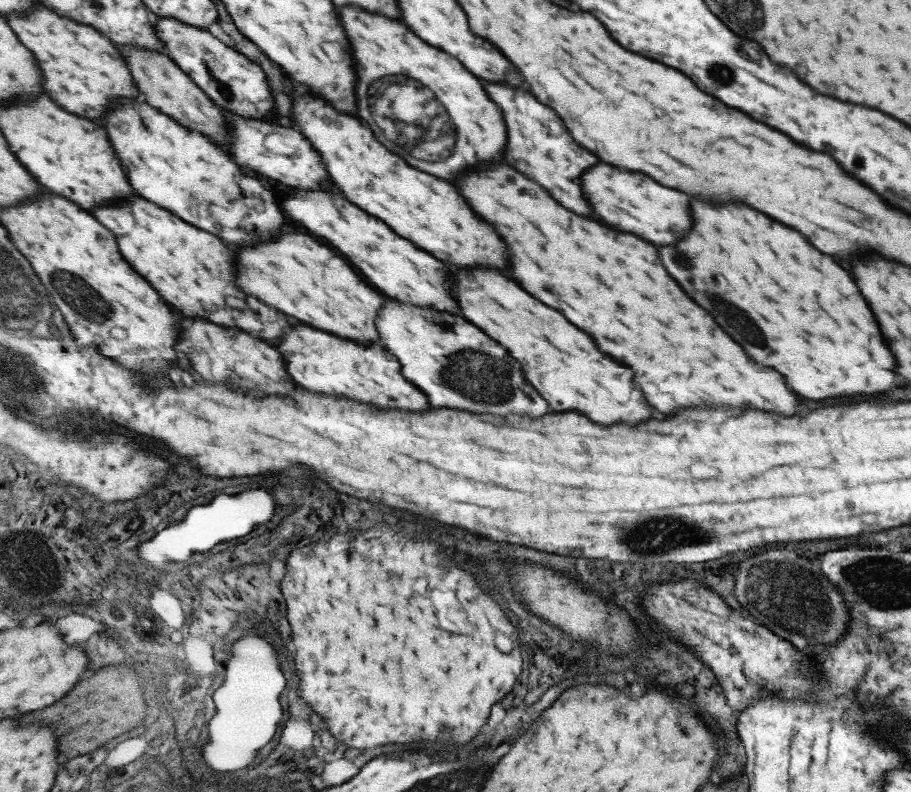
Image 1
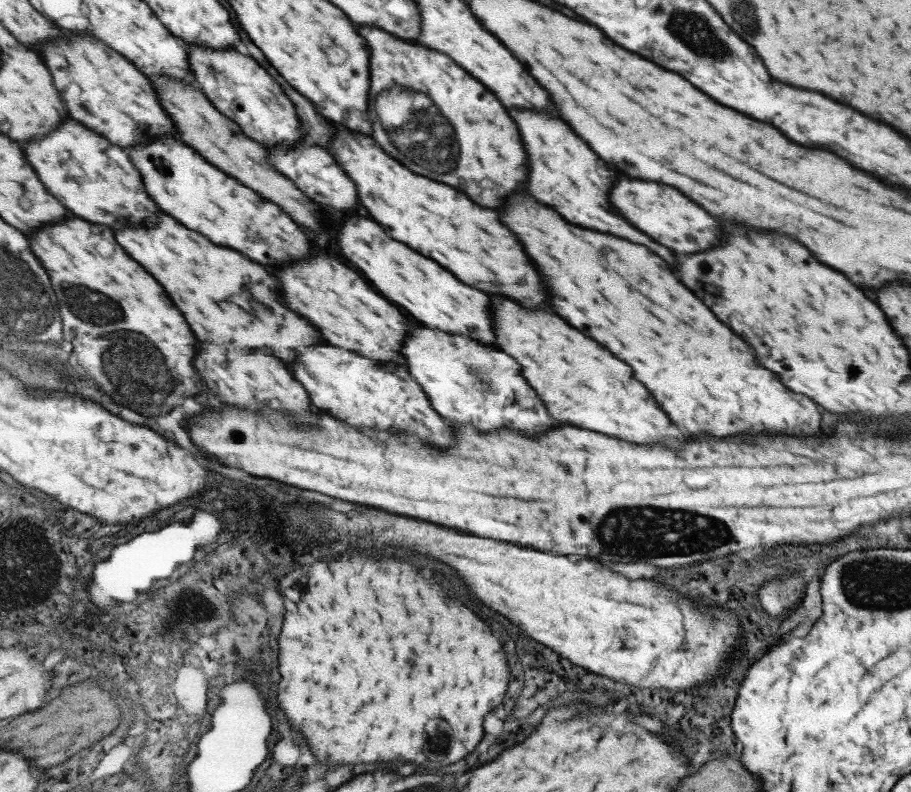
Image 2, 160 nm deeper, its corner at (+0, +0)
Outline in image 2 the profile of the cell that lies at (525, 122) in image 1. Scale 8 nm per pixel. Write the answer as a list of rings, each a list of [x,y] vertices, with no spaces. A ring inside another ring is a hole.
[[[509,110],[509,116],[517,122],[519,134],[523,140],[523,148],[527,152],[529,160],[529,174],[527,174],[527,190],[533,198],[539,202],[551,206],[563,220],[583,226],[589,230],[599,230],[603,234],[611,234],[617,238],[627,238],[629,242],[647,246],[653,254],[663,258],[669,266],[675,266],[677,260],[671,250],[655,244],[651,238],[635,230],[629,222],[625,222],[615,208],[607,202],[609,190],[617,180],[617,174],[609,170],[605,162],[601,162],[589,146],[571,134],[569,126],[563,124],[561,120],[553,120],[541,112],[529,112],[529,110]]]

